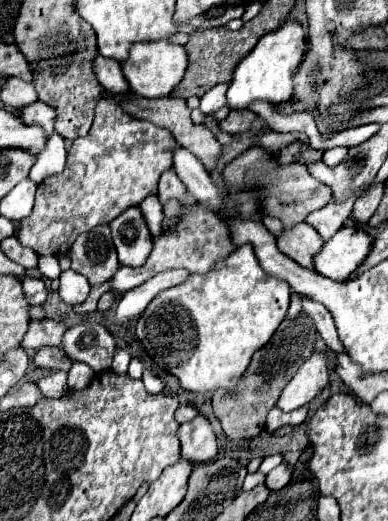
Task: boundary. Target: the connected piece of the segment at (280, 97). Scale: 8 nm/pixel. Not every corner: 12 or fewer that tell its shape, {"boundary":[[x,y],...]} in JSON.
{"boundary":[[289,20],[245,56],[227,90],[227,108],[291,100],[307,50]]}

